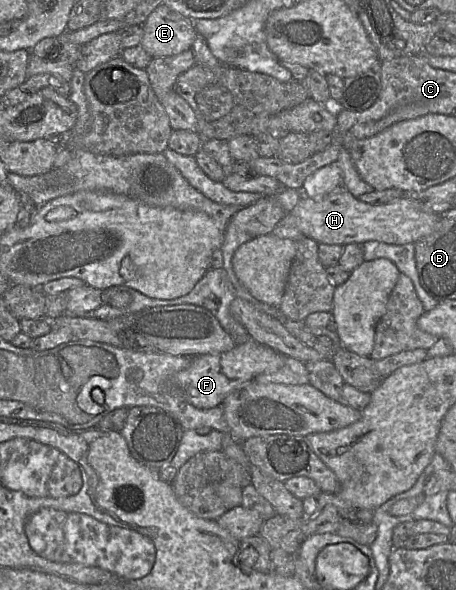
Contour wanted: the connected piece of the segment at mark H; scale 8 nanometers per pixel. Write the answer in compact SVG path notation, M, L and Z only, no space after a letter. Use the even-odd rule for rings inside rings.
M343 186L321 199L302 196L288 213L295 226L306 238L318 244L340 245L360 244L377 241L392 245L415 243L429 235L438 223L440 216L433 213L414 195L387 204L371 205L353 197Z

